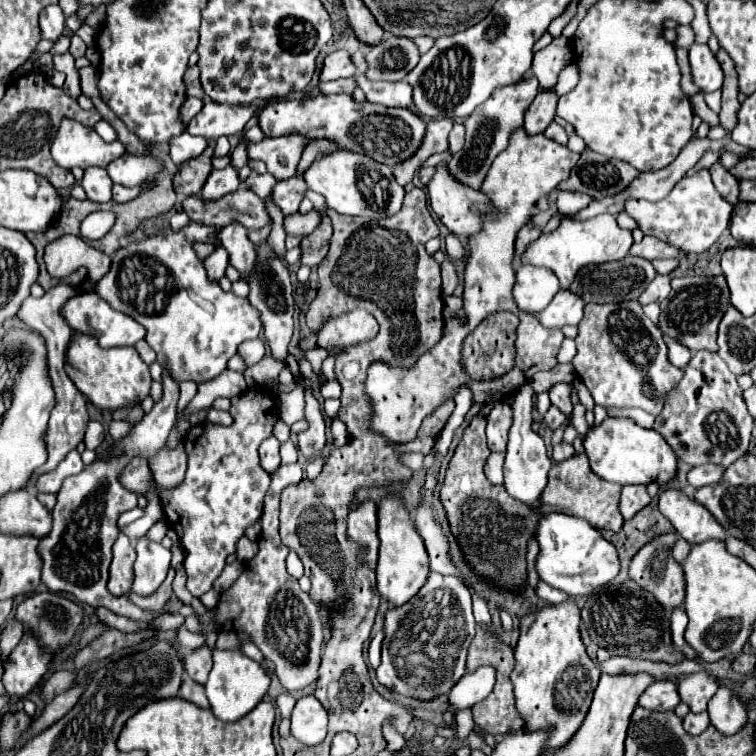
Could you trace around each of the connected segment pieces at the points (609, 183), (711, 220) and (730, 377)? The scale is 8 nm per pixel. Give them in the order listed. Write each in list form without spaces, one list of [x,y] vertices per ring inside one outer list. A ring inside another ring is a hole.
[[[586,147],[580,153],[570,179],[566,179],[560,189],[582,191],[592,199],[604,199],[622,193],[636,177],[638,169],[632,165],[618,159],[606,159],[604,155]]]
[[[700,169],[690,177],[680,179],[670,195],[656,203],[648,203],[646,199],[630,199],[626,201],[626,213],[632,215],[644,235],[654,235],[662,241],[670,241],[670,245],[680,247],[684,253],[704,253],[712,247],[728,227],[728,219],[732,215],[732,207],[718,197],[710,181],[708,169]]]
[[[696,353],[684,369],[682,381],[668,393],[662,413],[656,417],[654,429],[666,437],[668,445],[676,449],[678,459],[688,465],[720,463],[732,465],[748,451],[750,431],[754,419],[742,399],[742,389],[736,383],[736,375],[718,353]]]

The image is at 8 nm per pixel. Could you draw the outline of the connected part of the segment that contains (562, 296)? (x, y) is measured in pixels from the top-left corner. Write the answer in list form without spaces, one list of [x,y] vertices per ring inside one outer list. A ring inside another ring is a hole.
[[[560,289],[550,301],[550,305],[544,311],[534,313],[534,317],[540,321],[542,327],[560,329],[564,325],[578,325],[582,319],[582,309],[584,301],[580,297],[574,297],[574,293]]]

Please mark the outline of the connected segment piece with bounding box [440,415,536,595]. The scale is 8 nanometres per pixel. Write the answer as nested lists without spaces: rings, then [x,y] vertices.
[[[476,415],[472,417],[470,425],[464,429],[464,435],[448,463],[446,469],[446,477],[440,489],[440,501],[444,505],[446,517],[448,517],[448,525],[450,525],[450,533],[458,539],[460,551],[468,563],[468,567],[486,583],[494,585],[496,589],[504,589],[508,593],[518,593],[522,595],[522,591],[526,589],[526,551],[528,551],[528,541],[534,539],[534,531],[532,531],[532,509],[526,507],[522,501],[516,501],[514,497],[510,497],[506,493],[504,485],[492,485],[486,475],[484,475],[484,465],[486,459],[490,455],[490,449],[486,445],[486,419]]]

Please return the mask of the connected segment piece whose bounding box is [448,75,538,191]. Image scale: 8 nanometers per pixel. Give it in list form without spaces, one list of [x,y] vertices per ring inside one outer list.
[[[528,75],[518,85],[508,85],[508,87],[496,89],[494,95],[490,95],[486,103],[482,103],[470,117],[466,117],[462,121],[464,127],[466,127],[466,145],[458,153],[454,153],[452,159],[448,161],[448,173],[456,181],[464,183],[466,187],[472,187],[472,189],[480,191],[480,185],[486,179],[486,173],[488,173],[494,157],[502,149],[506,149],[510,131],[514,127],[522,127],[524,111],[530,107],[536,93],[538,93],[538,81],[532,75]]]

